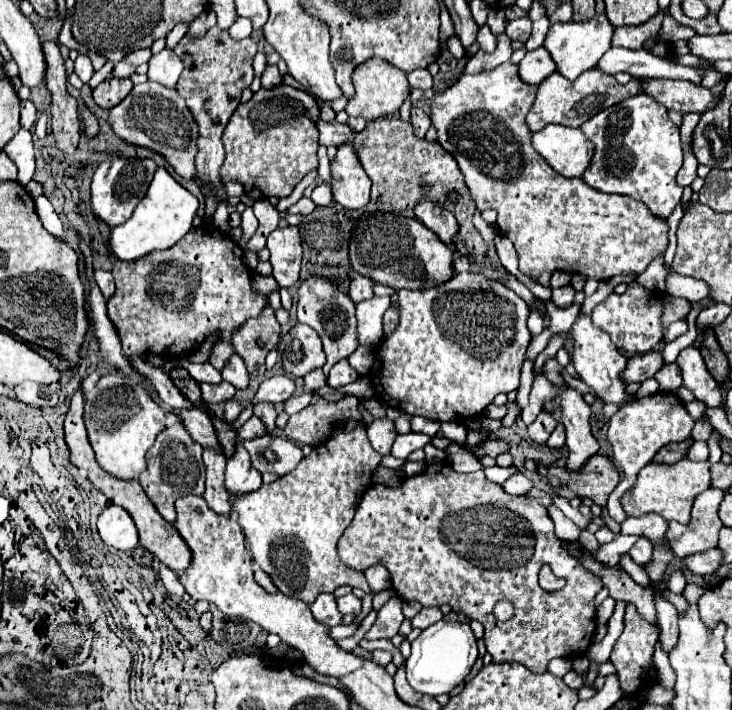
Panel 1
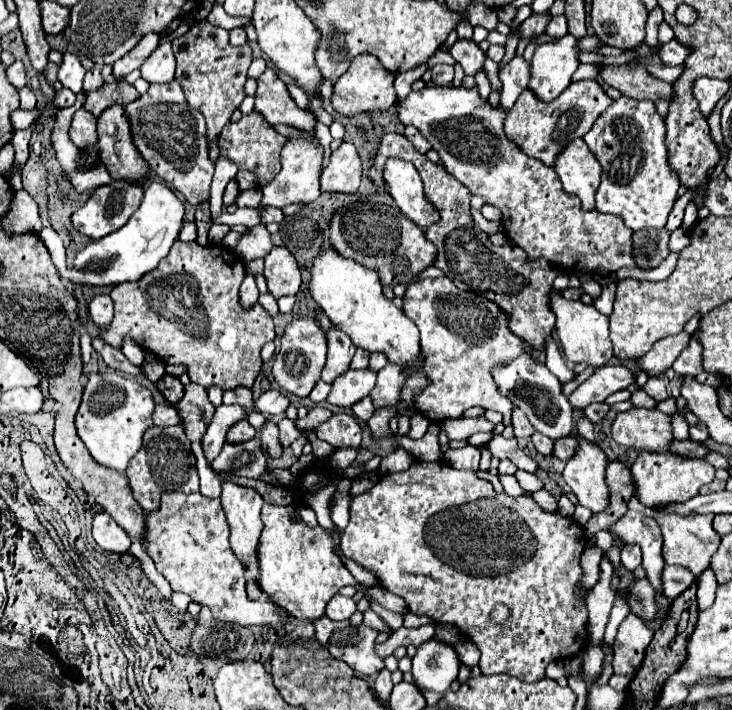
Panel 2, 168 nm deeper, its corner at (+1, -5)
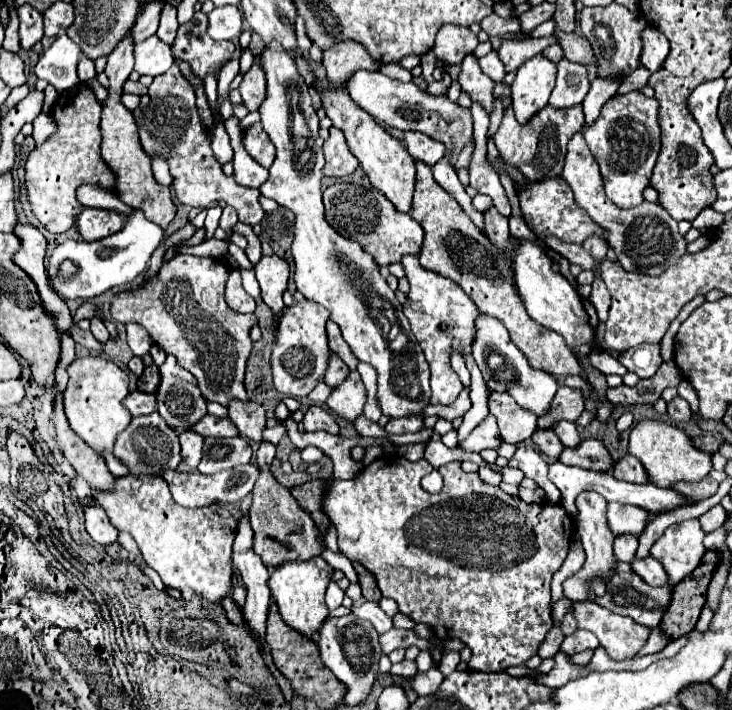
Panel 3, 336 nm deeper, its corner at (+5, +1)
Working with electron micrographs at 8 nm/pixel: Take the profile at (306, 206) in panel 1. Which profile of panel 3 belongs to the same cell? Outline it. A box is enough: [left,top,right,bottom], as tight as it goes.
[134,64,266,224]

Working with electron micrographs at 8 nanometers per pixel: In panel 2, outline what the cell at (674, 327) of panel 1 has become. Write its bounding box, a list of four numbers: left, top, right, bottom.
[638,332,690,378]

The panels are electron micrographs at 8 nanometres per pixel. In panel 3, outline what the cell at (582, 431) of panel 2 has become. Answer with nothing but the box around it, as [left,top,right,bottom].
[650,520,706,586]

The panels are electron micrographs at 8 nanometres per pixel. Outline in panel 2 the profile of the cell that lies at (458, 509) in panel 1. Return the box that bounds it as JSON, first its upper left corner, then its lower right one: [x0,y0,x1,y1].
[340,460,588,682]

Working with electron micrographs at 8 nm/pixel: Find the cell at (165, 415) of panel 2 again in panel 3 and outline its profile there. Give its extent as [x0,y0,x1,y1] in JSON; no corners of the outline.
[124,390,156,416]

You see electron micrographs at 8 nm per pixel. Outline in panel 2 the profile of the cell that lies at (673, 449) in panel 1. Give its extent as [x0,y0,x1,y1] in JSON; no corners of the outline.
[670,440,710,458]

